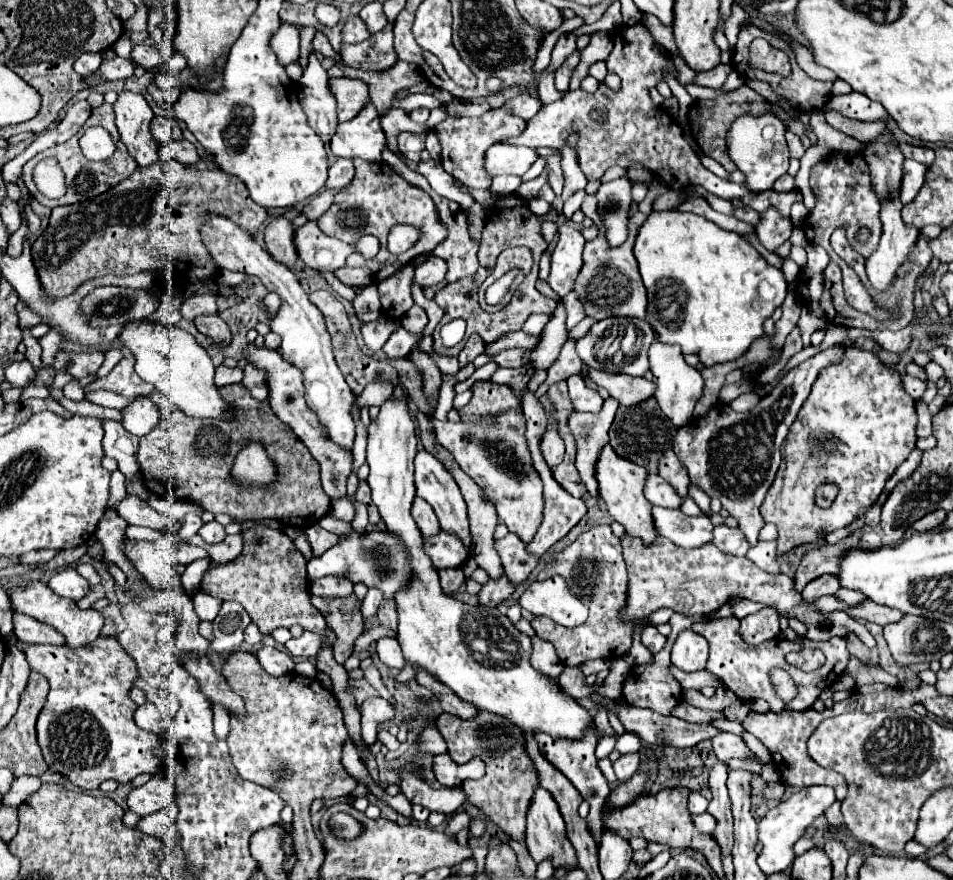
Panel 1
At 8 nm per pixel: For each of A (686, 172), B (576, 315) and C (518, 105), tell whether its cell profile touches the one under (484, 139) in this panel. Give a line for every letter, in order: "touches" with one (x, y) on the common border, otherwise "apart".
A: touches (517, 135)
B: apart
C: touches (514, 114)

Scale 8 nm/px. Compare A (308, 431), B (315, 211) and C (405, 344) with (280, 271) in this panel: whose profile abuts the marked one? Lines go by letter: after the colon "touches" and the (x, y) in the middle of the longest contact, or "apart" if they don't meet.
A: touches (309, 406)
B: apart
C: apart

